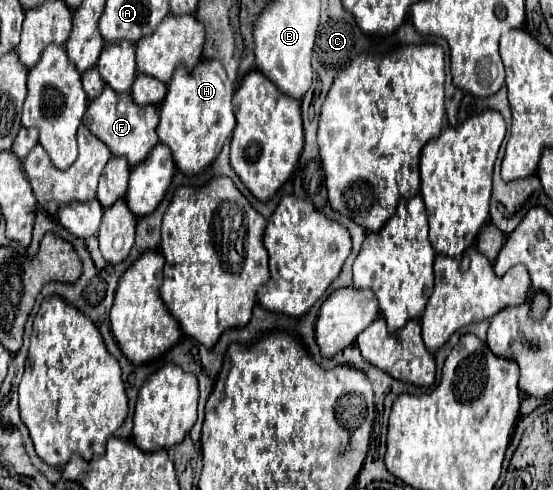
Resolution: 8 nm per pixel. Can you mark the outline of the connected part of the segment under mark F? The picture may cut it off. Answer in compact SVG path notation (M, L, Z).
M107 84L103 88L103 92L95 100L89 102L87 112L83 116L83 124L87 124L87 128L93 132L93 136L97 136L101 142L105 142L113 156L125 156L131 166L139 164L151 152L151 148L159 142L159 138L155 136L157 122L159 122L157 106L135 104L127 92L119 94Z

